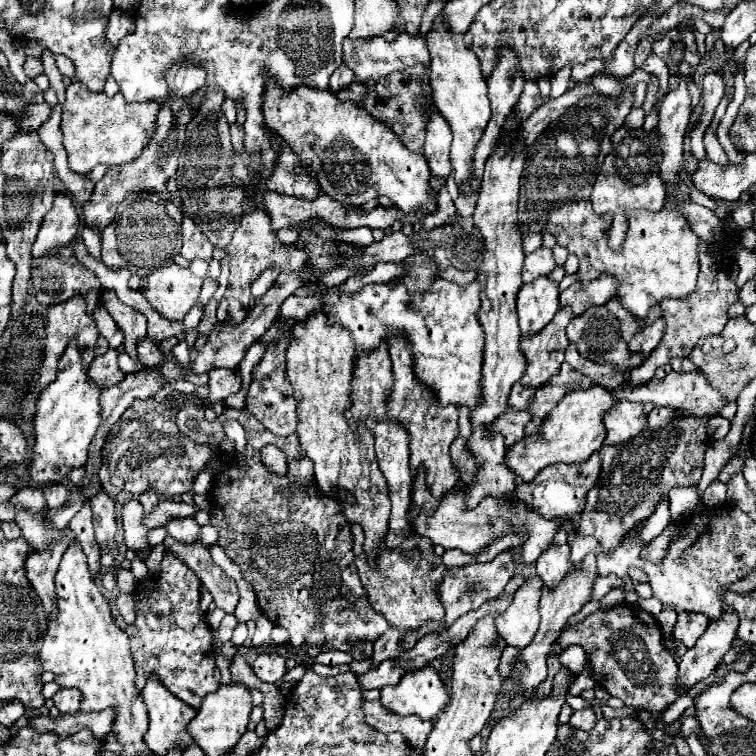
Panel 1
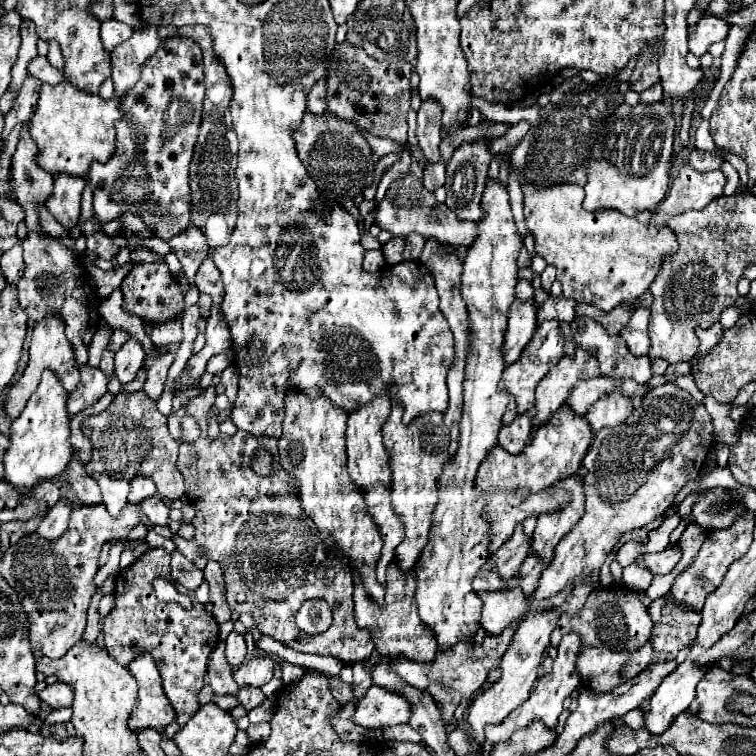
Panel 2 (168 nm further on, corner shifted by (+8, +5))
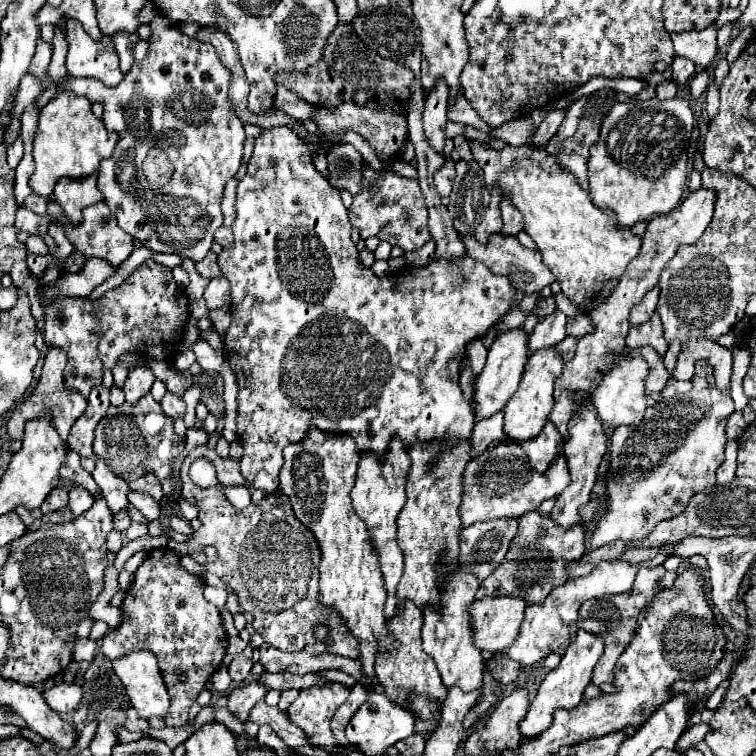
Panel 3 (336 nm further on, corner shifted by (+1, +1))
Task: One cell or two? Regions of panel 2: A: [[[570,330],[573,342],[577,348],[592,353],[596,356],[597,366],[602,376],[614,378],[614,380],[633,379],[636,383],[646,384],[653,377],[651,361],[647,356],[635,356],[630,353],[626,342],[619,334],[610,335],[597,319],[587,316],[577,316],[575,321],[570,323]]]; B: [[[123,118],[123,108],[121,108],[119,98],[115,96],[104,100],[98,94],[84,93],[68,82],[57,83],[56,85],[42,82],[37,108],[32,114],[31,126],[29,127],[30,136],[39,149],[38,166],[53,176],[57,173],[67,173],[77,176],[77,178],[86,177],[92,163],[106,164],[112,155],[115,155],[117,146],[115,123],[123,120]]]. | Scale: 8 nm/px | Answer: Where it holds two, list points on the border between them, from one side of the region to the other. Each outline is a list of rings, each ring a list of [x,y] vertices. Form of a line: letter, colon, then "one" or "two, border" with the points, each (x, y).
A: one
B: one

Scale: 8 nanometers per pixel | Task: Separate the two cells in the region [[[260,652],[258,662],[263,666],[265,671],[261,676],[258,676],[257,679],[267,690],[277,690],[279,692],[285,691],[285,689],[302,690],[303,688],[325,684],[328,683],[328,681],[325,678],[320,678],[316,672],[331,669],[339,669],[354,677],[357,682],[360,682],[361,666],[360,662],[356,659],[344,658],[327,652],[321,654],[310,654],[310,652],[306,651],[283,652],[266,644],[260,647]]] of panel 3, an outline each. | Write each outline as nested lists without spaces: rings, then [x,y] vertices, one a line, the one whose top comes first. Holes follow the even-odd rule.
[[[266,644],[260,647],[260,652],[258,662],[265,671],[272,674],[305,675],[339,669],[360,682],[361,666],[356,659],[344,658],[327,652],[321,654],[310,654],[306,651],[283,652]]]
[[[264,671],[261,676],[257,677],[257,679],[267,690],[277,690],[279,692],[285,691],[285,689],[302,690],[303,688],[328,683],[325,678],[320,678],[314,673],[297,675],[291,673],[272,674]]]

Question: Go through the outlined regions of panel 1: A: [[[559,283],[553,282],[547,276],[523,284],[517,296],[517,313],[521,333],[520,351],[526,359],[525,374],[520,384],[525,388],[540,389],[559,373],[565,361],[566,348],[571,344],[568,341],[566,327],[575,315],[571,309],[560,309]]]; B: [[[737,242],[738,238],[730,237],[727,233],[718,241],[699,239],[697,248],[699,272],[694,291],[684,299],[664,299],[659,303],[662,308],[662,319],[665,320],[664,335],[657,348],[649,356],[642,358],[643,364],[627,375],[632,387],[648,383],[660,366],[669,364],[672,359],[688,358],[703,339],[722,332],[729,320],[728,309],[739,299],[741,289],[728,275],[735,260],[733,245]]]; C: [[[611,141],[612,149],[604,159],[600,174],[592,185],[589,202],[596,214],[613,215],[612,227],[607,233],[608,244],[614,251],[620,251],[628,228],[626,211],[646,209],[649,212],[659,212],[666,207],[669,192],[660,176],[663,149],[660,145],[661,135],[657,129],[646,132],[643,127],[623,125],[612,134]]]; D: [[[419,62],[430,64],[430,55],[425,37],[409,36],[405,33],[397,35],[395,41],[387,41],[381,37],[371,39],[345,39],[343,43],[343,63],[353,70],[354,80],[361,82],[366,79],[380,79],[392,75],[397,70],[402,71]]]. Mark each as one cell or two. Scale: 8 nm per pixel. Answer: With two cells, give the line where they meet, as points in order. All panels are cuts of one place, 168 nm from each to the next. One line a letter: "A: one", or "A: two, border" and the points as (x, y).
A: two, border (560, 309), (544, 327), (535, 333), (521, 337)
B: one
C: one
D: one

